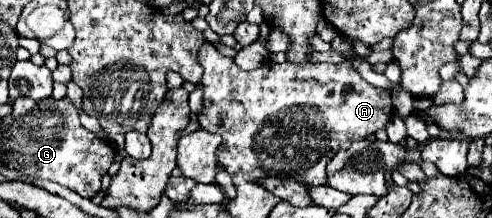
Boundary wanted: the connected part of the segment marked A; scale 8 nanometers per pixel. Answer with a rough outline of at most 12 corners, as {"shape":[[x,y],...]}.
{"shape":[[203,45],[201,129],[247,181],[325,185],[385,129],[351,63],[239,71]]}

